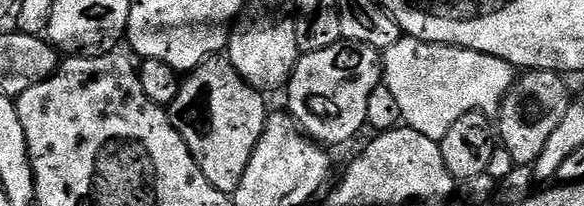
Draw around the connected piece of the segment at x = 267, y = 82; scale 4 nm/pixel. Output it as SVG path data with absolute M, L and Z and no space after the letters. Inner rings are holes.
M294 16L247 17L236 20L231 27L231 38L227 40L225 56L236 71L254 89L270 95L274 89L282 90L290 81L295 65L300 59L297 47L297 31Z

